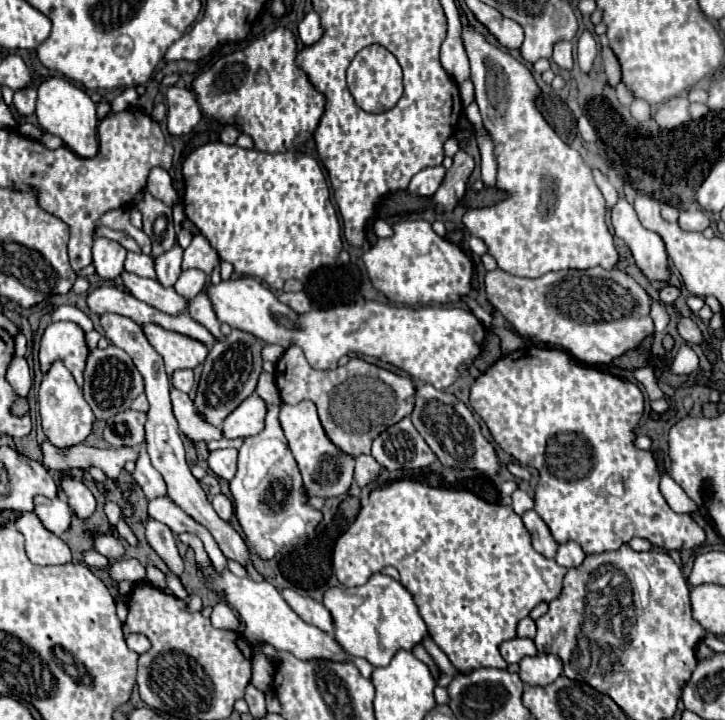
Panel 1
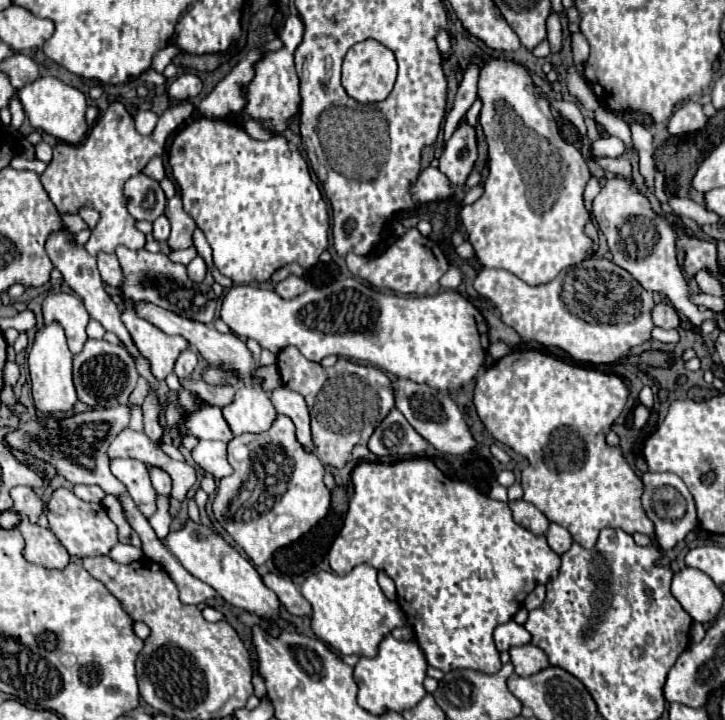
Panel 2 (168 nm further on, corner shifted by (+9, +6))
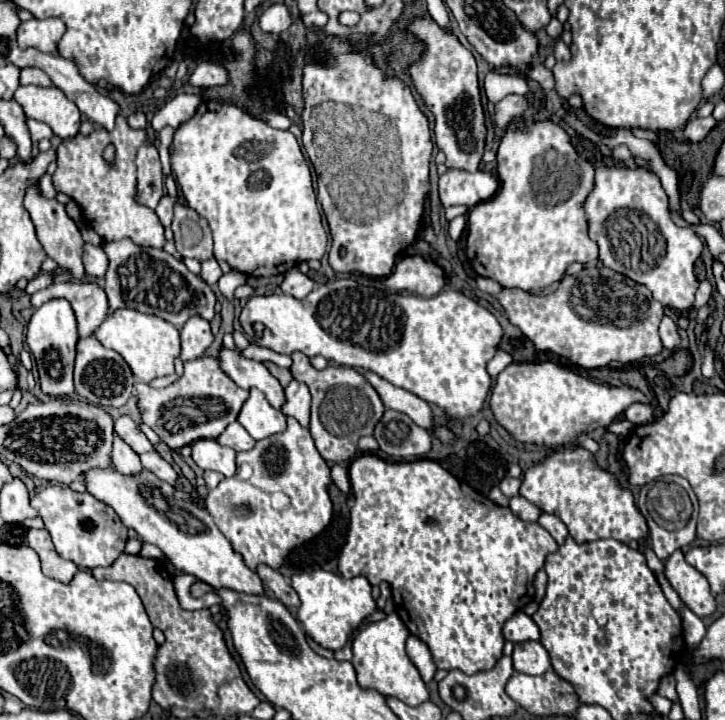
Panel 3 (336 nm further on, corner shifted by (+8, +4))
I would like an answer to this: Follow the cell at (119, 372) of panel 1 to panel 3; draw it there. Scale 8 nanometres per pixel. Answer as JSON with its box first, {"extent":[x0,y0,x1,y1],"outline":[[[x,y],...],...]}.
{"extent":[74,337,134,407],"outline":[[[84,337],[78,341],[76,367],[74,367],[76,393],[92,405],[100,407],[122,407],[134,391],[134,375],[126,361],[112,349],[106,349],[98,339]]]}

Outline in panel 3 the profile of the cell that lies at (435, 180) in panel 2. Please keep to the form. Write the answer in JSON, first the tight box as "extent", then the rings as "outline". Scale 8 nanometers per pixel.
{"extent":[438,169,500,207],"outline":[[[448,169],[440,175],[438,191],[444,207],[450,205],[466,205],[474,207],[482,201],[494,197],[500,189],[500,181],[490,171],[464,171],[464,169]]]}

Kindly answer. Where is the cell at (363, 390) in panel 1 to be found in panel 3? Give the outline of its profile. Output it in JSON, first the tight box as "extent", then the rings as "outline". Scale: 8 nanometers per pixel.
{"extent":[292,353,384,463],"outline":[[[304,353],[292,355],[292,377],[296,381],[302,381],[308,385],[312,393],[312,421],[310,421],[310,433],[314,437],[316,449],[320,455],[330,463],[350,461],[356,457],[358,451],[358,439],[362,435],[370,435],[374,431],[374,425],[380,421],[384,413],[384,405],[374,391],[374,387],[364,379],[362,373],[350,367],[340,365],[328,365],[326,369],[318,371],[310,365],[308,357]]]}

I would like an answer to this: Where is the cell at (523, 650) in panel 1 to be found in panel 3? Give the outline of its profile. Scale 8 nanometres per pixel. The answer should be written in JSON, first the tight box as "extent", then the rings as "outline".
{"extent":[502,611,540,643],"outline":[[[518,611],[514,617],[510,617],[504,623],[502,629],[504,637],[512,643],[522,643],[522,641],[530,641],[530,639],[540,639],[540,629],[534,623],[532,617],[528,617],[524,611]]]}

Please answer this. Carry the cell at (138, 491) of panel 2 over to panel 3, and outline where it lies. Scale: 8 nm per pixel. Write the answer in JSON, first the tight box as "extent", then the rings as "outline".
{"extent":[112,433,142,475],"outline":[[[114,433],[114,445],[112,445],[112,463],[124,475],[136,475],[142,471],[140,457],[116,433]]]}

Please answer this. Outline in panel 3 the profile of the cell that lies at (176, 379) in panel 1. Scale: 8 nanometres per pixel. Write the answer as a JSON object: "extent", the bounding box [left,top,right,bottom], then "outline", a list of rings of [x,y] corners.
{"extent":[180,317,214,361],"outline":[[[190,317],[190,321],[186,321],[186,325],[180,331],[180,337],[182,337],[182,353],[180,353],[182,361],[202,357],[206,347],[210,347],[210,343],[214,341],[210,323],[202,317]]]}

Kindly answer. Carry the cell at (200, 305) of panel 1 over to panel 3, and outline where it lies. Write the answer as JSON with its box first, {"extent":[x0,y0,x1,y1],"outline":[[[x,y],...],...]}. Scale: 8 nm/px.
{"extent":[100,239,216,329],"outline":[[[120,239],[100,245],[108,255],[108,271],[104,291],[108,295],[110,313],[120,307],[130,307],[142,313],[152,313],[178,329],[192,315],[202,315],[204,319],[214,319],[216,295],[214,291],[196,275],[192,275],[182,261],[176,261],[162,249],[146,249],[134,245],[130,239]]]}

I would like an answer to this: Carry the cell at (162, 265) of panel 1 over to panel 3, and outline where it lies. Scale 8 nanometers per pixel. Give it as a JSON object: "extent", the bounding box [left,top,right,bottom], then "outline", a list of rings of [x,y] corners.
{"extent":[156,193,176,225],"outline":[[[168,193],[160,199],[160,203],[158,203],[158,207],[156,207],[156,215],[160,217],[162,225],[170,225],[170,223],[172,223],[174,205],[176,205],[176,199],[174,199],[174,197],[170,197]]]}

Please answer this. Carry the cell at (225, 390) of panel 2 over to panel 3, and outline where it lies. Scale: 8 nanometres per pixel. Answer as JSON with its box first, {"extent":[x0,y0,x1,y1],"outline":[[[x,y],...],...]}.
{"extent":[136,357,248,449],"outline":[[[198,357],[184,361],[184,373],[178,381],[164,389],[152,389],[146,383],[136,383],[136,405],[142,421],[170,447],[180,449],[198,439],[216,439],[226,425],[234,423],[248,391],[240,389],[220,367],[218,357]]]}

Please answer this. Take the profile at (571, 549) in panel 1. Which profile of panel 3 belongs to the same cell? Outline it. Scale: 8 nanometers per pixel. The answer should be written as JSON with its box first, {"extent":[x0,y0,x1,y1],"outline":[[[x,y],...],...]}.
{"extent":[538,513,568,543],"outline":[[[542,513],[540,519],[538,519],[538,525],[542,525],[552,537],[556,543],[562,543],[568,535],[568,529],[566,525],[556,517],[556,515],[550,515],[550,513]]]}

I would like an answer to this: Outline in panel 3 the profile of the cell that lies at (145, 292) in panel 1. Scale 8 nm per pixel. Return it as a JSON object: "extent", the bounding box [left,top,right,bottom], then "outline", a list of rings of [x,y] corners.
{"extent":[82,243,108,279],"outline":[[[84,243],[82,261],[84,261],[84,269],[86,269],[88,277],[92,277],[92,279],[102,279],[104,277],[106,267],[108,267],[108,259],[106,259],[106,253],[102,251],[102,247]]]}

